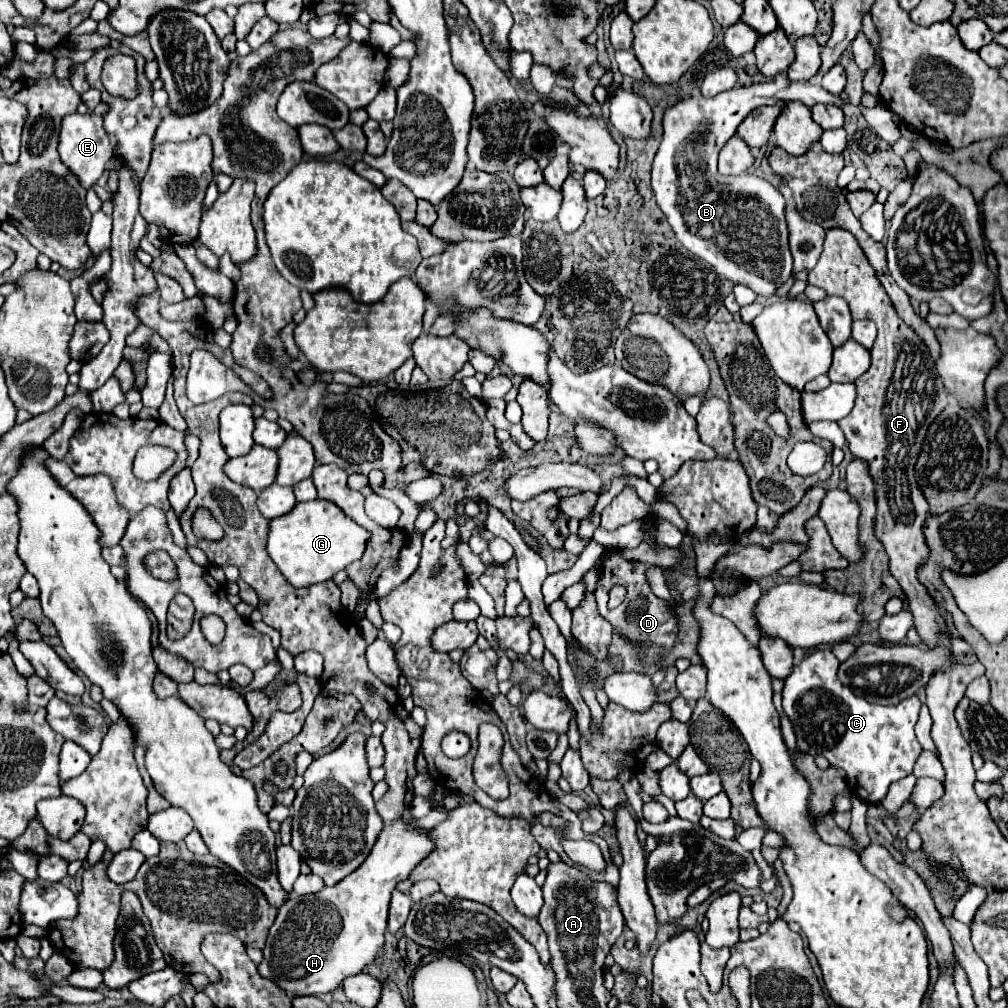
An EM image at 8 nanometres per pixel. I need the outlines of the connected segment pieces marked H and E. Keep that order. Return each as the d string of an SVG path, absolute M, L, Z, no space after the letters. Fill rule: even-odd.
M405 812L403 818L393 820L391 826L385 826L383 832L379 834L371 854L363 862L363 866L359 866L359 870L351 872L337 886L331 886L331 888L325 886L325 890L311 894L311 896L297 896L297 894L289 896L289 900L279 908L277 920L271 926L267 944L263 948L263 962L257 966L257 970L263 978L273 980L281 990L285 990L291 996L319 996L319 994L333 992L335 988L339 988L339 984L345 978L359 974L365 966L369 966L375 960L377 952L385 944L387 910L389 910L391 892L435 848L433 842L429 840L427 832L421 834L419 830L415 830L407 824L409 818L411 818L411 814Z
M69 114L63 118L61 124L61 136L59 136L59 156L63 160L65 166L69 166L69 170L73 170L81 184L85 188L91 188L97 178L107 170L107 164L111 162L111 140L107 136L107 132L103 130L103 118L97 114Z

